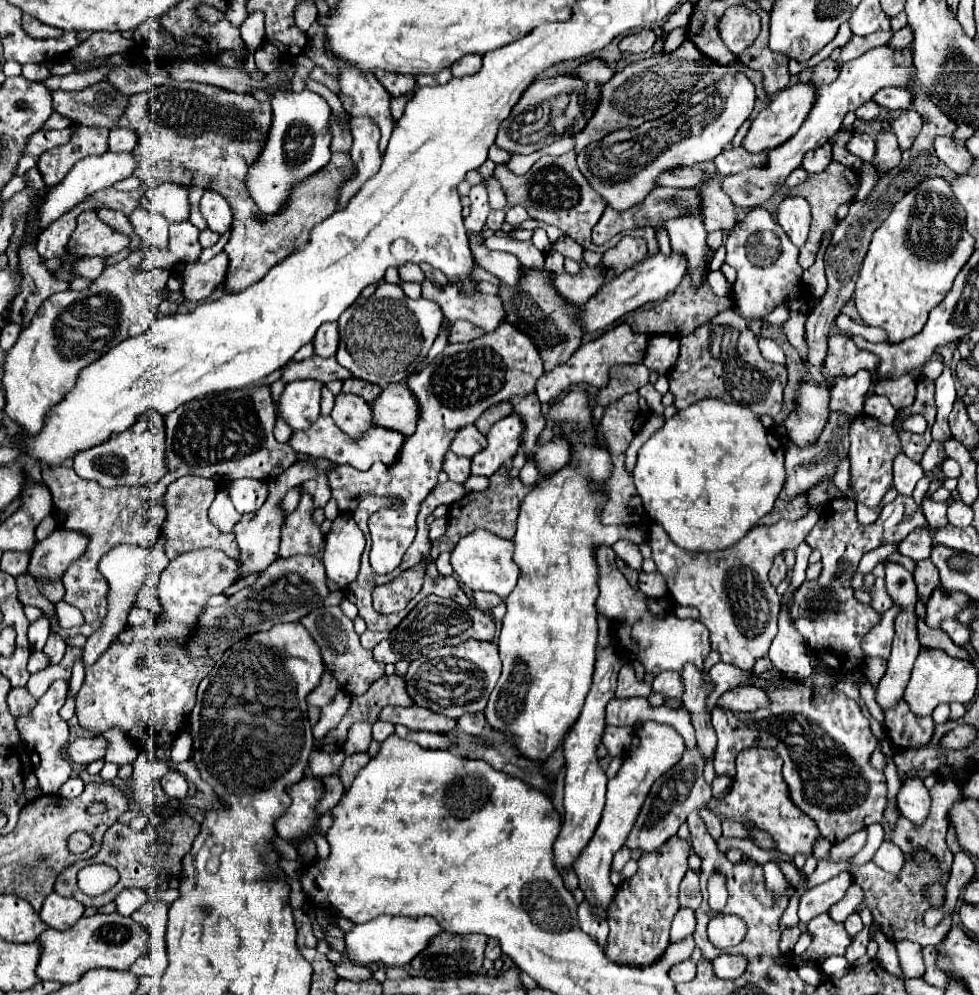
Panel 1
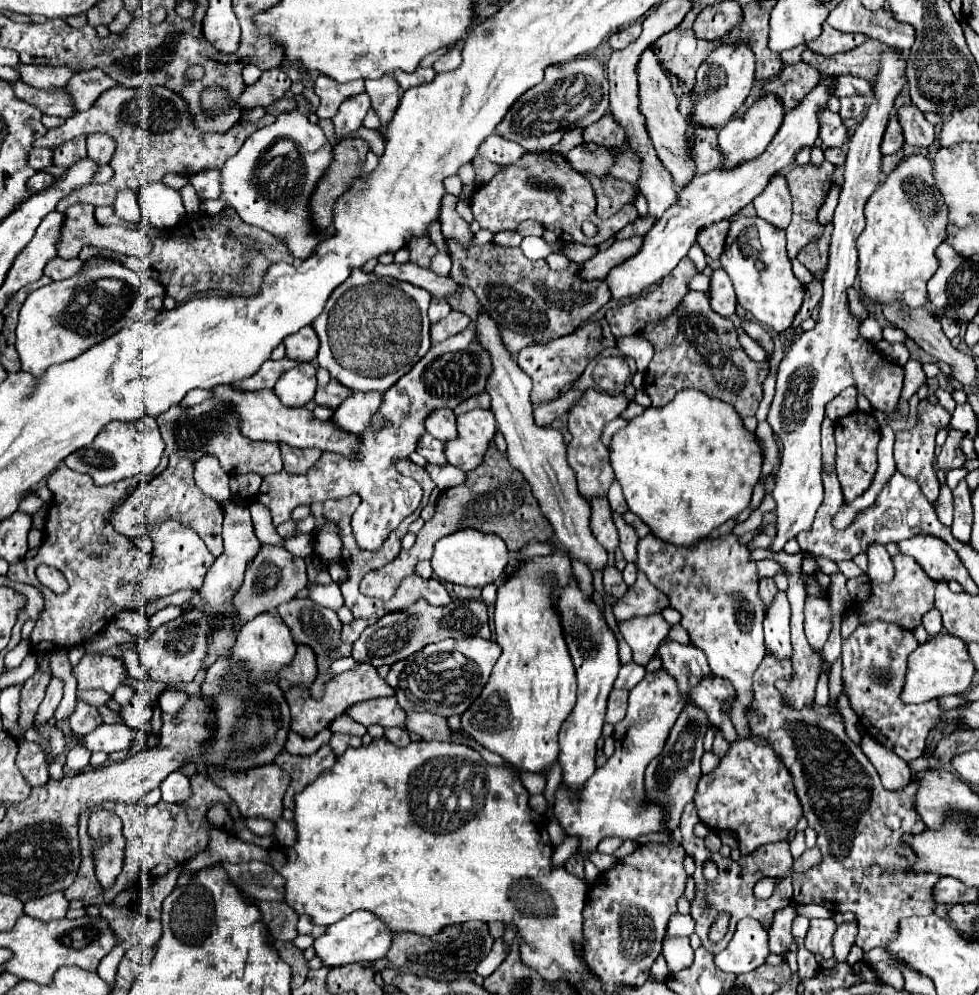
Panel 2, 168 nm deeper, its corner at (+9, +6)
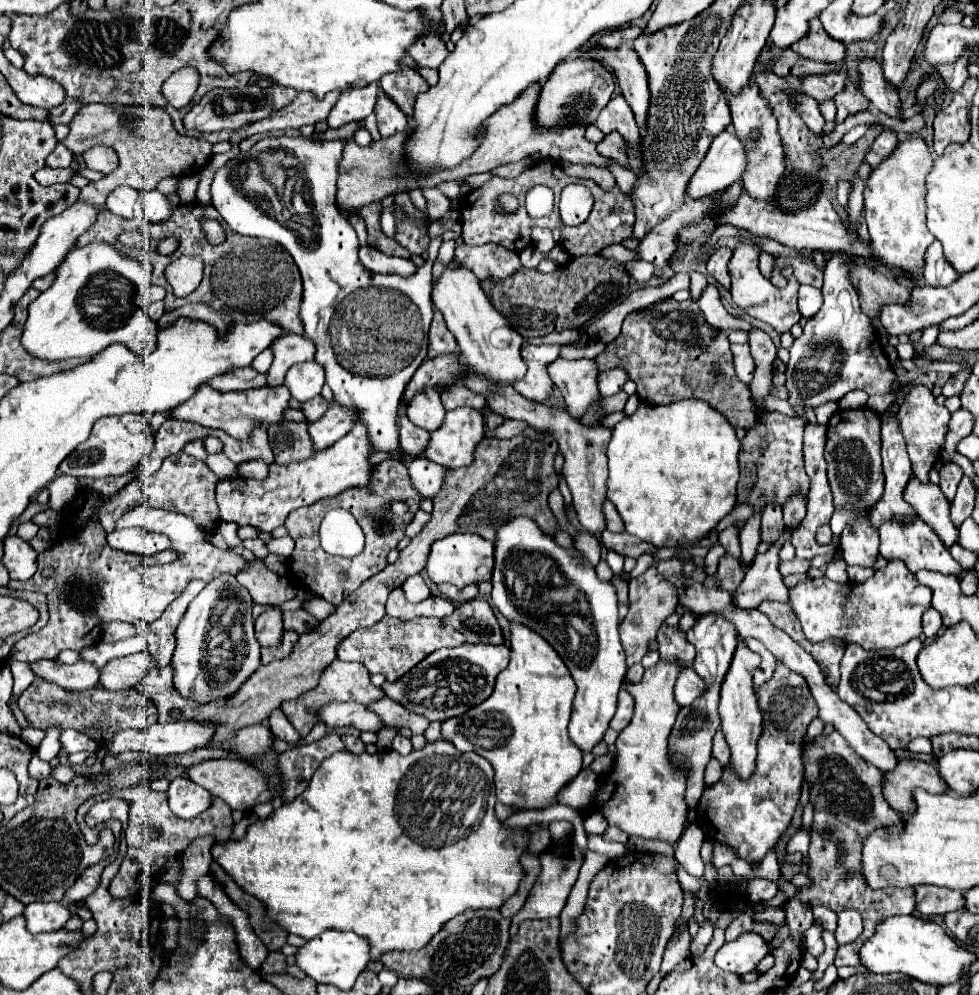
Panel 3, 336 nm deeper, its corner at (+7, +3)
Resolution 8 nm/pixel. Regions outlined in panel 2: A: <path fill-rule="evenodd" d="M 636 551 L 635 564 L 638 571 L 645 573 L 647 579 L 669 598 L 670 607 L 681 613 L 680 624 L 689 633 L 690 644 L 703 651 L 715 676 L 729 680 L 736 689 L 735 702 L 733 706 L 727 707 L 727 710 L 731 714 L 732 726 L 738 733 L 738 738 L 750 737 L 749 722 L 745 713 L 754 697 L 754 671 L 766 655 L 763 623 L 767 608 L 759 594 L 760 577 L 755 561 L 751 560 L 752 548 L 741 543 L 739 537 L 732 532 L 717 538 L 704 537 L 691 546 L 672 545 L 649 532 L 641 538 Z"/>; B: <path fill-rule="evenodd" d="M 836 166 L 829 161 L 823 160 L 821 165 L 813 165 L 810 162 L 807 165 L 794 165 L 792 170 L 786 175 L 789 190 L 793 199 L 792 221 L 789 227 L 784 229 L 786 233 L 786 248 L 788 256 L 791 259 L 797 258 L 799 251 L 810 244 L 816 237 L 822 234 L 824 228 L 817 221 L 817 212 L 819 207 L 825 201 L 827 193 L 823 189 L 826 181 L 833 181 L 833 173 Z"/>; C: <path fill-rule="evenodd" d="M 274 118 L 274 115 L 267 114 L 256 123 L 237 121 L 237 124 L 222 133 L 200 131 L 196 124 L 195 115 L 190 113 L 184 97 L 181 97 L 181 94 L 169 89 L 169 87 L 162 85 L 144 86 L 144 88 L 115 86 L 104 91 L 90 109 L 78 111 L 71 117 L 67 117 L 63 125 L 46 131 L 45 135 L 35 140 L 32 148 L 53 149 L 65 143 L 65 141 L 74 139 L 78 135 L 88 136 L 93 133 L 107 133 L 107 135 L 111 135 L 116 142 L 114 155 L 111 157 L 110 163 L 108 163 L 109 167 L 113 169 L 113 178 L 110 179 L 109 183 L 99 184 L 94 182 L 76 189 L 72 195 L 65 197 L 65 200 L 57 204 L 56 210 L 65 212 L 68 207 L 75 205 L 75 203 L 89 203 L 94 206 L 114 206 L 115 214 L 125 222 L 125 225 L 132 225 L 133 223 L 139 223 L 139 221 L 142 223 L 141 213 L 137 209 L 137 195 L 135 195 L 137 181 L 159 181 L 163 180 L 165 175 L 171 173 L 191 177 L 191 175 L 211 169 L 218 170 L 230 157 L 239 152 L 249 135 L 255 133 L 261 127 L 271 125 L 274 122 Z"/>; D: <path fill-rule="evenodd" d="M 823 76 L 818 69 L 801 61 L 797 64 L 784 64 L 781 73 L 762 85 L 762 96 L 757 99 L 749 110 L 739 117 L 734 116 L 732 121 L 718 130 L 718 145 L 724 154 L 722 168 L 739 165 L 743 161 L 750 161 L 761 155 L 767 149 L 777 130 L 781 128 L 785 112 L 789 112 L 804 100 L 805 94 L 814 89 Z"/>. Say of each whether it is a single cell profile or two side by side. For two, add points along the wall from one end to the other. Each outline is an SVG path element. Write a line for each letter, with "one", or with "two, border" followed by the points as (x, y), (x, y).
A: one
B: one
C: two, border (134, 192), (129, 188), (120, 190), (116, 194), (114, 205)
D: two, border (762, 94), (774, 93), (782, 102), (785, 111)

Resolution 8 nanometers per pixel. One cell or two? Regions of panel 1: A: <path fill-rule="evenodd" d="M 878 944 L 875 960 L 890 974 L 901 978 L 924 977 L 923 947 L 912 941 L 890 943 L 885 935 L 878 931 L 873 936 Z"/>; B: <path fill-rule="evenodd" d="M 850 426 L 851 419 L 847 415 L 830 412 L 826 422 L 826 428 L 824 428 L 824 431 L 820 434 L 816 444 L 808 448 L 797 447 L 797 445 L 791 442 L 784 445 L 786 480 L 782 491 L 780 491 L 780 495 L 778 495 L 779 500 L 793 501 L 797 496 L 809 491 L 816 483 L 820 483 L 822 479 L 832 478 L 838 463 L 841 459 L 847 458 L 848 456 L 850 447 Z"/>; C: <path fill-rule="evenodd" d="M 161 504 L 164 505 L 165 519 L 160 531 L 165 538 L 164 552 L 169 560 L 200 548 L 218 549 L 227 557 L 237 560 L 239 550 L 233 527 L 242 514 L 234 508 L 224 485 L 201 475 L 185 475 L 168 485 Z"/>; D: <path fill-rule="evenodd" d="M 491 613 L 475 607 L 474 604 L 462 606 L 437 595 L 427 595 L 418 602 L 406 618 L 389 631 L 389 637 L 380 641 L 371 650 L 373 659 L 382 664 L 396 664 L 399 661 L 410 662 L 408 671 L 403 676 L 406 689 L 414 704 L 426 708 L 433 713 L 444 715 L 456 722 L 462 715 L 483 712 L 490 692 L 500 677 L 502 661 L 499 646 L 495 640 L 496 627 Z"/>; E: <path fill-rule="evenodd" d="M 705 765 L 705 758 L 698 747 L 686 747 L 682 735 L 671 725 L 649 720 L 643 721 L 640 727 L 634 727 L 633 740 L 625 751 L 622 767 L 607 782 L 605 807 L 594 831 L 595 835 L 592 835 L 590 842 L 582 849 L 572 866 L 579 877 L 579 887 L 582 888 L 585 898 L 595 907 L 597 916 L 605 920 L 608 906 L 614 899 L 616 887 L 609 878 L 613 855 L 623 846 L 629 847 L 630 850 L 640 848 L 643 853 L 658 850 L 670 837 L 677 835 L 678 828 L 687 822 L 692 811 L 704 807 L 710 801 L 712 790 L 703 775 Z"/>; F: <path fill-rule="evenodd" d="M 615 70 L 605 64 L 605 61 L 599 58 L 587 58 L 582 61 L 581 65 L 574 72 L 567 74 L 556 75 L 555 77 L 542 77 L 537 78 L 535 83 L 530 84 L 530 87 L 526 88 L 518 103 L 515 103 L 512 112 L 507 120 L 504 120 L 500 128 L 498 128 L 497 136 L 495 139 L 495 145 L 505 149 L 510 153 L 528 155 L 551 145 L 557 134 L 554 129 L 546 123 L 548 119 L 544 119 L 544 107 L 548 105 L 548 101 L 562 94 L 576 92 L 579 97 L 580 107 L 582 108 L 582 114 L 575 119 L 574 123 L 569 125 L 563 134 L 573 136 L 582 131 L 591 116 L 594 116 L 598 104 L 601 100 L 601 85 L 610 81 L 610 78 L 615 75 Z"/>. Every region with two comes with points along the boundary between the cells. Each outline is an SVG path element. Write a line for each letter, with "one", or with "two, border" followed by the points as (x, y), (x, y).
A: two, border (896, 944), (895, 950), (903, 976)
B: one
C: two, border (220, 485), (216, 489), (207, 514), (218, 529), (232, 532)
D: two, border (494, 640), (470, 638), (458, 644), (445, 645), (430, 650), (410, 662)
E: two, border (686, 747), (677, 761), (651, 785), (634, 819), (633, 827), (626, 837), (625, 845)
F: two, border (570, 74), (577, 75), (583, 80), (592, 79), (600, 85)

